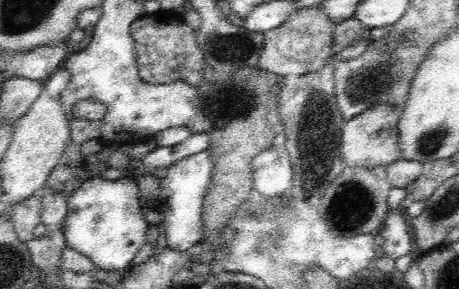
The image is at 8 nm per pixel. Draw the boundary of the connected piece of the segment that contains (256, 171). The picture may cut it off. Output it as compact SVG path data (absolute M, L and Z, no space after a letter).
M285 145L279 148L270 146L256 154L250 162L250 169L252 169L253 193L263 198L272 198L272 196L282 194L287 196L293 186L293 166Z

